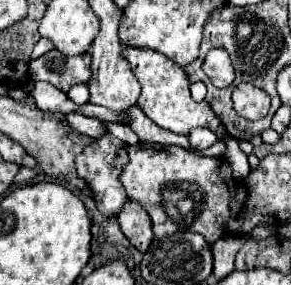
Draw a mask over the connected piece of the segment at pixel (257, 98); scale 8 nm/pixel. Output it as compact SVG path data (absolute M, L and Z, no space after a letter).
M243 82L233 90L233 104L239 116L247 120L259 120L265 116L265 112L269 112L271 98L261 88Z

